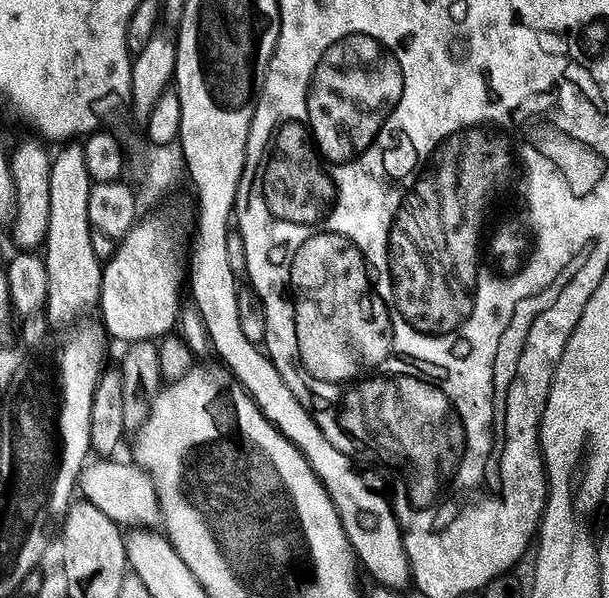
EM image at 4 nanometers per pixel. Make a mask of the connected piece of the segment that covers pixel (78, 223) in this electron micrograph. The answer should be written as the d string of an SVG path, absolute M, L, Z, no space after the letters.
M75 144L64 145L67 147L51 158L49 176L49 220L45 239L48 292L45 311L48 323L55 328L67 328L78 323L86 315L83 313L98 303L99 287L103 284L103 266L90 244L92 229L91 221L87 219L93 179L85 164L82 145L71 145Z

